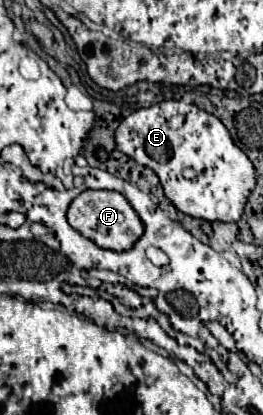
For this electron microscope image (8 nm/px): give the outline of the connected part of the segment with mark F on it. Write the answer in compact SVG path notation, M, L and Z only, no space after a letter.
M85 190L85 192L81 192L71 202L67 220L79 234L83 234L85 238L89 238L99 248L105 248L105 250L115 250L115 252L131 250L131 246L143 236L141 218L135 214L135 210L127 202L127 198L115 190Z

